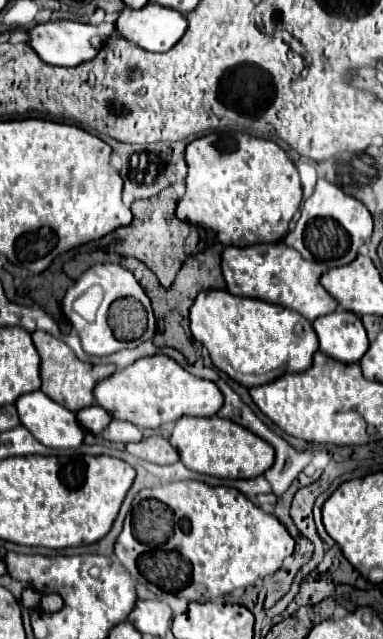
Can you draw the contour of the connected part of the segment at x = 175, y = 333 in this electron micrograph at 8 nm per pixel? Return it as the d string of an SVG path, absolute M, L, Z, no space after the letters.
M216 243L216 245L204 249L204 251L196 253L196 255L190 255L182 263L182 267L180 267L180 271L178 271L178 275L176 275L176 279L174 279L170 289L164 289L158 283L158 277L142 261L138 261L134 257L122 259L122 265L134 273L134 277L138 279L138 283L142 285L142 289L146 291L146 295L152 301L152 309L154 309L154 315L156 315L154 343L158 347L174 347L174 349L178 349L186 357L188 363L194 363L198 359L198 349L200 349L200 345L194 341L194 337L190 333L190 327L188 327L190 325L188 309L190 309L190 305L194 303L194 299L196 299L196 295L200 291L226 289L226 281L224 281L222 271L220 271L220 253L222 253L222 249L224 247L220 243Z

